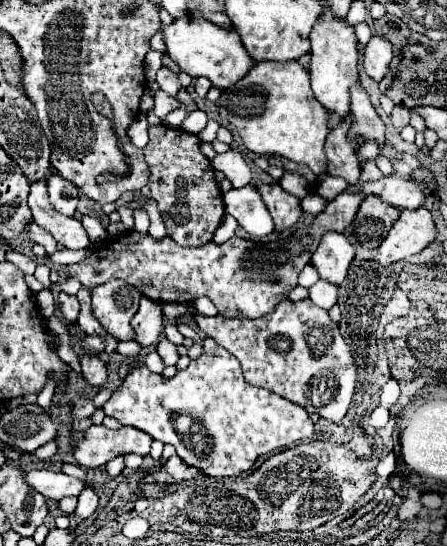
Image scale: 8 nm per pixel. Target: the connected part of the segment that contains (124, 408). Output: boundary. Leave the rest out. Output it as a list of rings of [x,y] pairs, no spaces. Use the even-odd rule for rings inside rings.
[[[210,337],[204,341],[202,355],[196,361],[190,361],[188,369],[178,371],[172,379],[164,379],[162,375],[152,373],[146,365],[134,367],[126,375],[120,389],[112,393],[112,397],[104,403],[102,409],[106,415],[116,417],[122,425],[136,427],[148,433],[152,439],[172,443],[182,461],[202,469],[206,475],[212,477],[242,475],[254,465],[260,455],[288,447],[294,441],[308,439],[314,433],[314,423],[302,407],[292,401],[286,401],[284,397],[278,397],[276,393],[270,393],[268,389],[248,385],[232,353],[228,353]]]

